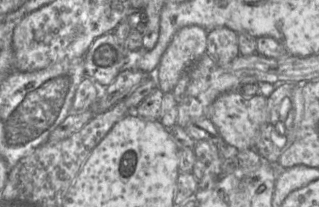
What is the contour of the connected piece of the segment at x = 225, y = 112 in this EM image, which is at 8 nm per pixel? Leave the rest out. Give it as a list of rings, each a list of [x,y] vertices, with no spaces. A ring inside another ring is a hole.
[[[239,90],[221,94],[209,107],[208,117],[222,139],[238,151],[253,149],[263,121],[267,97],[243,96]]]

